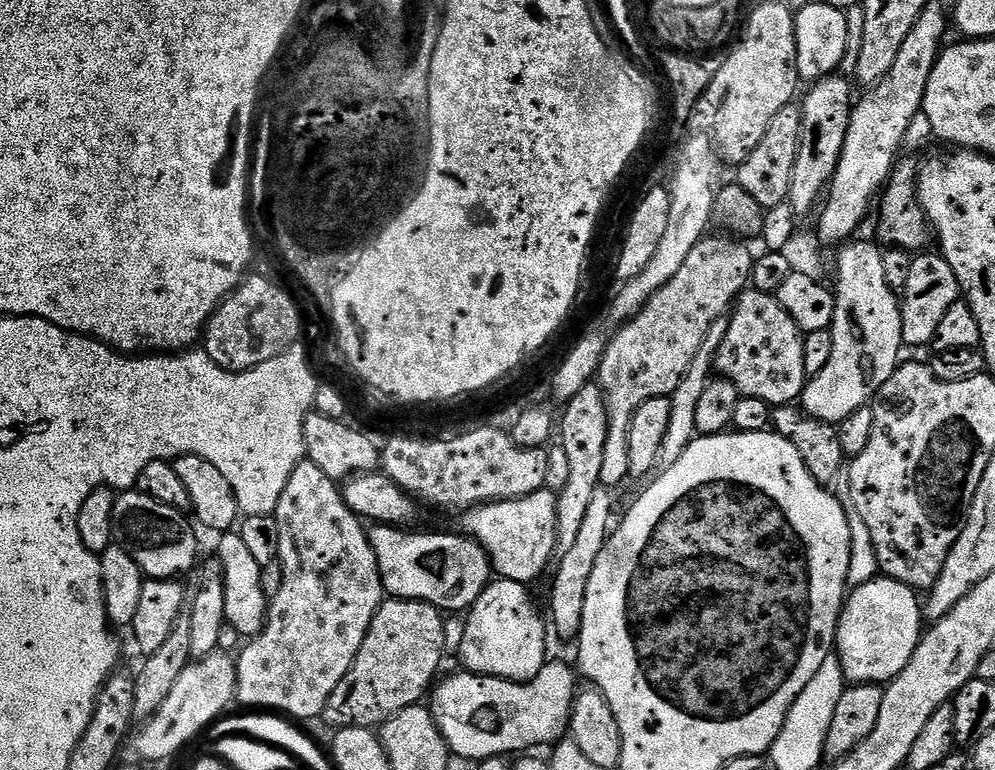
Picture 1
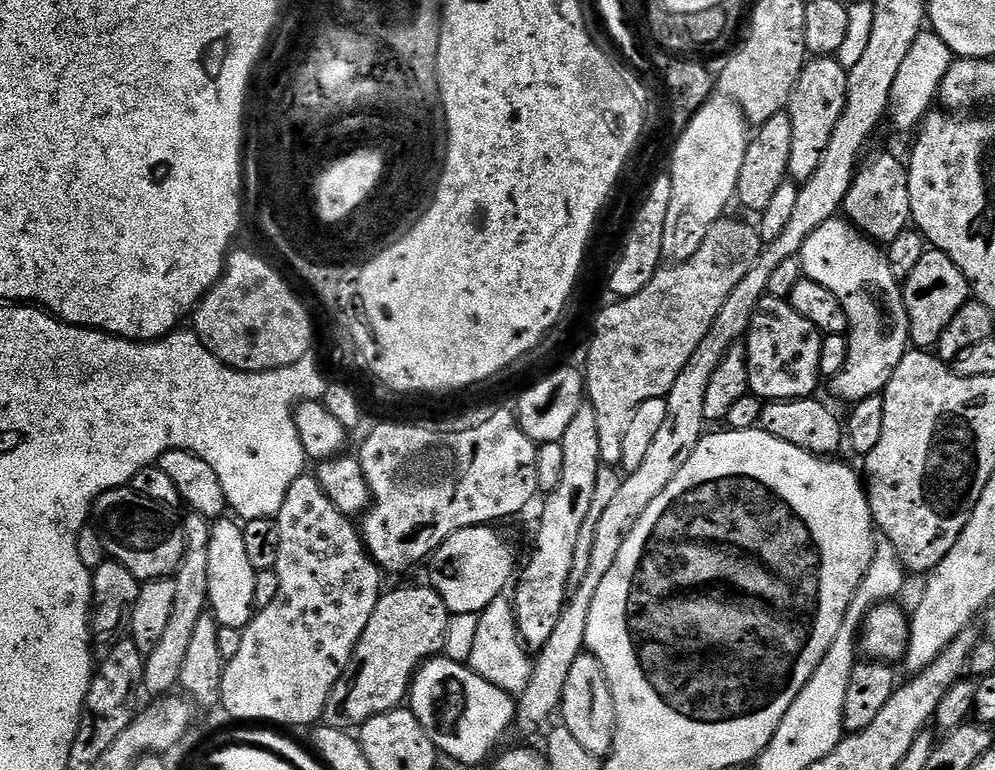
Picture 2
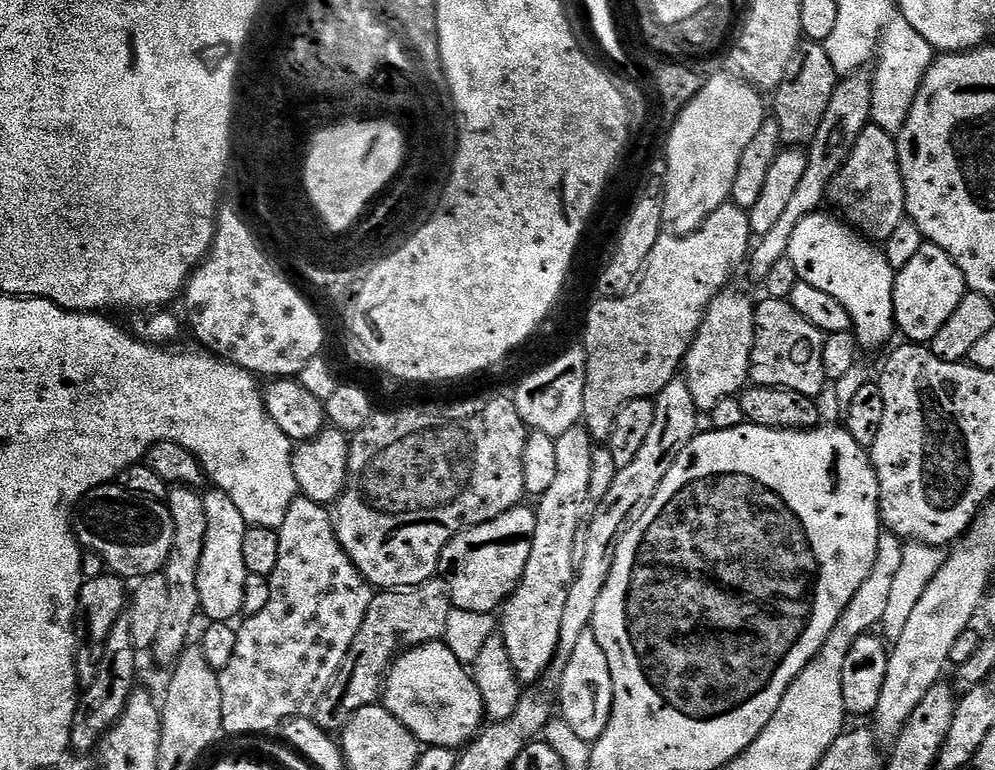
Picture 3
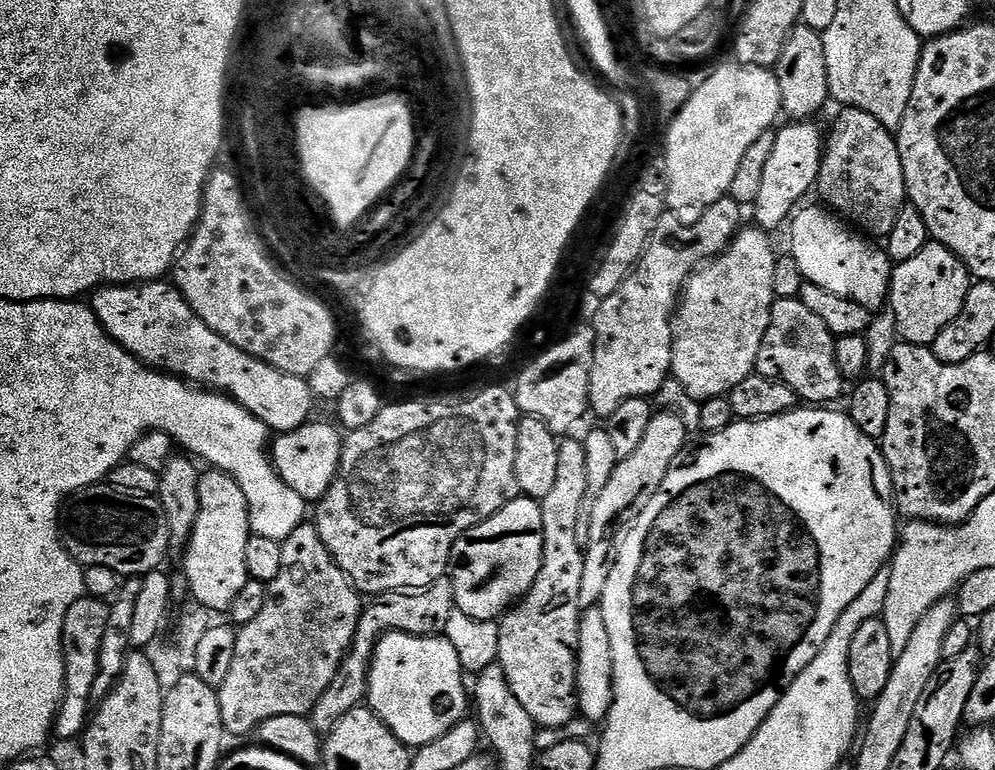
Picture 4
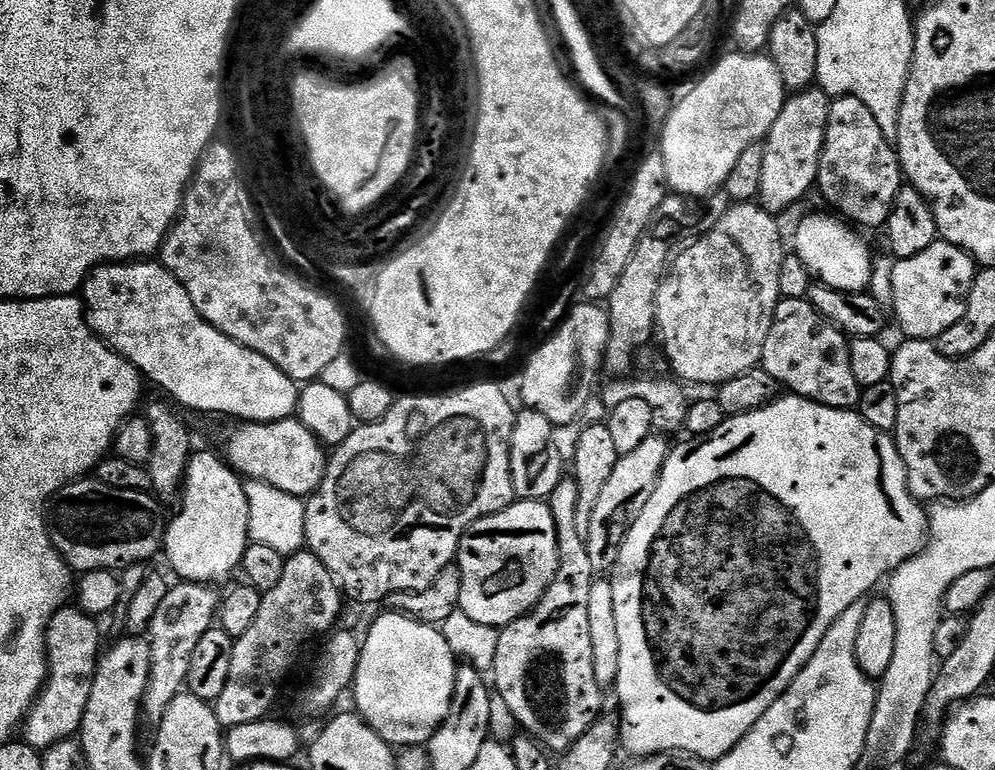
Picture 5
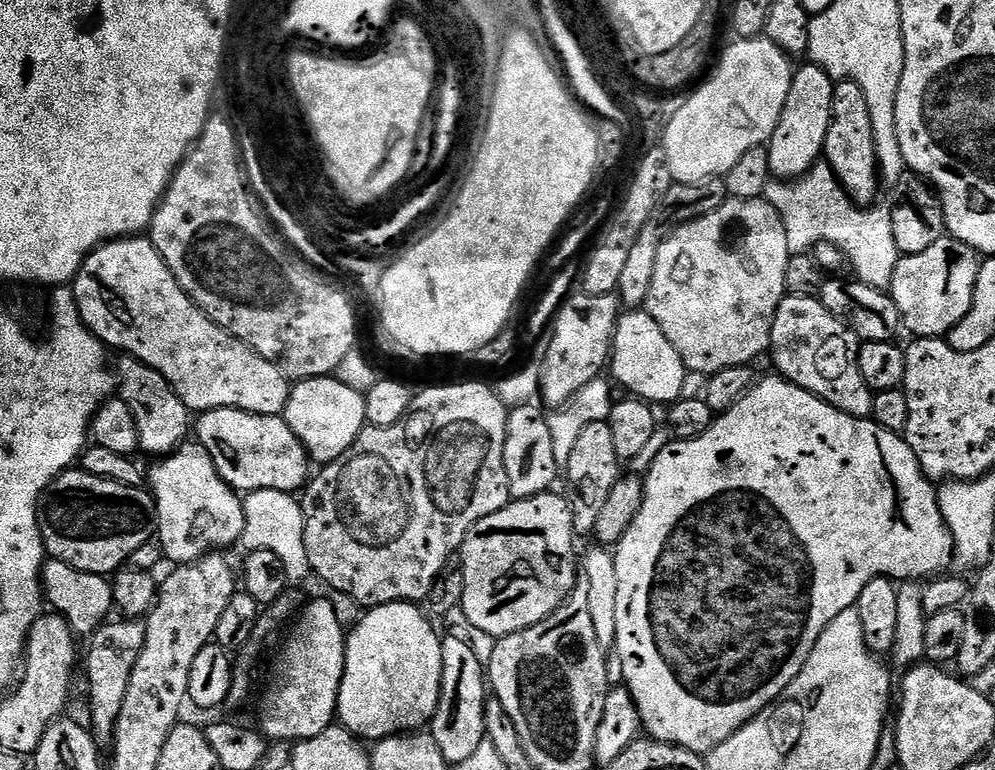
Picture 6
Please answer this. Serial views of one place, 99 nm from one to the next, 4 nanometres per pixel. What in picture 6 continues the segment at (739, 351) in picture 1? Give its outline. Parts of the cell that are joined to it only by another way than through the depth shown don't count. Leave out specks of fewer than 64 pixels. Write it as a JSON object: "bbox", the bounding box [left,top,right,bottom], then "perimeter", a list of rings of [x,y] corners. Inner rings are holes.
{"bbox":[770,295,873,418],"perimeter":[[[785,295],[778,306],[772,327],[770,357],[776,363],[775,371],[791,384],[825,400],[840,412],[861,418],[871,417],[873,391],[862,378],[858,366],[860,337],[853,334],[816,296]]]}

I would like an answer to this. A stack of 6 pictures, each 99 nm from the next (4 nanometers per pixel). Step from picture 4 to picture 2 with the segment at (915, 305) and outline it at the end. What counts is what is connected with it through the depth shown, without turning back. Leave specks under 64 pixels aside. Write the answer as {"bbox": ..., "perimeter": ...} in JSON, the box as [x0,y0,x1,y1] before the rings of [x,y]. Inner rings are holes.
{"bbox":[902,250,970,350],"perimeter":[[[926,250],[922,258],[918,258],[918,266],[914,266],[914,270],[910,270],[910,274],[902,282],[902,292],[903,288],[902,301],[905,314],[908,316],[908,338],[920,350],[928,350],[935,346],[940,340],[942,330],[950,326],[950,318],[954,318],[954,314],[958,314],[958,310],[962,310],[962,306],[970,300],[970,289],[962,270],[958,270],[958,266],[950,262],[945,252],[935,250]]]}

